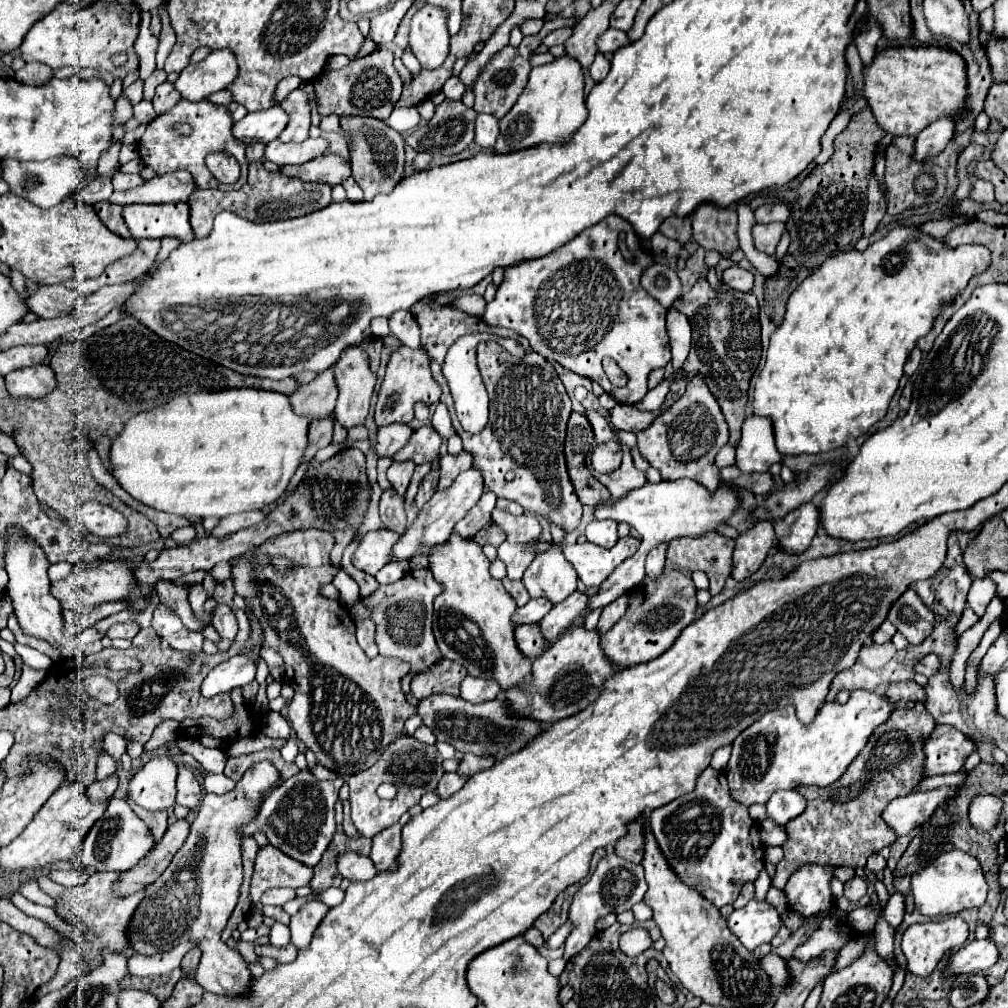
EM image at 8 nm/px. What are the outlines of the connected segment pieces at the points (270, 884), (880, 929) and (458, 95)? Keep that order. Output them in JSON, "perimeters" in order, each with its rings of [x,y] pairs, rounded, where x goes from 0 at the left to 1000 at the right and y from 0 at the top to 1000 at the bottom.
{"perimeters":[[[[264,838],[256,844],[254,860],[250,868],[250,896],[256,900],[258,890],[262,884],[272,880],[288,880],[296,882],[306,878],[310,872],[310,862],[304,858],[298,858],[290,850],[278,846],[278,842]]],[[[877,910],[871,912],[871,916],[869,916],[869,920],[867,920],[867,926],[869,926],[869,941],[873,943],[873,949],[885,951],[885,949],[887,949],[887,945],[885,945],[887,922],[883,920],[881,914],[877,914]]],[[[446,76],[438,86],[438,92],[442,94],[442,98],[458,98],[460,90],[462,90],[462,86],[454,76]]]]}

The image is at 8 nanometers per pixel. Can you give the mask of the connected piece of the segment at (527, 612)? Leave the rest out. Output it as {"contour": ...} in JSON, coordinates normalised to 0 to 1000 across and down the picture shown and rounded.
{"contour":[[[526,594],[520,602],[514,602],[508,610],[510,620],[518,618],[534,618],[544,606],[548,604],[548,598],[544,594]]]}

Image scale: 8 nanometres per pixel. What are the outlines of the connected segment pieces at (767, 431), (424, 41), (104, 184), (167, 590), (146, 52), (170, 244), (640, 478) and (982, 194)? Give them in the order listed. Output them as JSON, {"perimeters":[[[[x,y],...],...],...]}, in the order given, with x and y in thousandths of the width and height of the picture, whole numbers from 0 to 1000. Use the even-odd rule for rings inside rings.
{"perimeters":[[[[742,412],[738,418],[738,424],[736,424],[736,436],[730,443],[728,461],[736,469],[758,469],[768,459],[776,461],[775,475],[780,480],[786,479],[789,471],[777,460],[775,450],[770,449],[766,422],[762,422],[762,418],[758,418],[758,414]]],[[[423,3],[407,23],[407,47],[421,68],[433,68],[444,57],[444,13]]],[[[95,176],[95,178],[89,180],[82,188],[75,190],[74,196],[79,201],[93,203],[95,199],[105,199],[109,195],[109,191],[111,191],[109,176]]],[[[163,575],[159,580],[155,580],[155,588],[157,588],[161,598],[165,598],[173,608],[177,608],[177,612],[181,614],[181,618],[188,626],[200,626],[202,624],[202,618],[188,604],[187,587],[184,583],[175,580],[172,576]]],[[[140,12],[139,18],[139,31],[133,48],[139,57],[138,76],[145,79],[155,67],[154,53],[156,53],[158,41],[148,29],[149,12]]],[[[163,235],[161,237],[161,245],[159,245],[159,251],[157,251],[157,255],[155,255],[155,261],[159,261],[159,259],[163,259],[175,245],[179,243],[179,239],[175,237],[175,235]]],[[[616,441],[618,454],[615,463],[606,470],[590,469],[585,461],[585,447],[582,450],[581,460],[584,465],[589,469],[589,472],[605,487],[607,495],[615,495],[619,493],[619,489],[623,489],[623,485],[633,485],[635,481],[641,481],[641,475],[639,475],[639,469],[635,469],[633,465],[629,463],[627,458],[627,452],[625,444],[621,441]]],[[[974,178],[964,180],[964,188],[962,188],[960,197],[984,203],[986,201],[986,186],[984,186],[984,182],[982,180],[974,180]]]]}

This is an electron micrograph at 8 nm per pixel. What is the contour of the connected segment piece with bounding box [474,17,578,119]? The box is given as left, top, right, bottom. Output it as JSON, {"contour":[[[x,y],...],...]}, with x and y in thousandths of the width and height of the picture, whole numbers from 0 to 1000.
{"contour":[[[552,17],[552,19],[546,19],[540,23],[538,31],[534,35],[528,35],[528,37],[520,37],[518,39],[518,45],[516,47],[500,47],[496,53],[490,55],[490,59],[482,64],[480,72],[474,76],[472,80],[472,86],[470,86],[470,110],[472,112],[486,112],[490,114],[492,118],[498,118],[506,108],[508,104],[512,102],[512,98],[516,96],[518,88],[522,86],[522,80],[524,80],[524,72],[528,68],[526,64],[526,57],[528,53],[538,45],[538,39],[548,33],[550,29],[556,29],[556,27],[569,27],[573,23],[571,17]]]}

